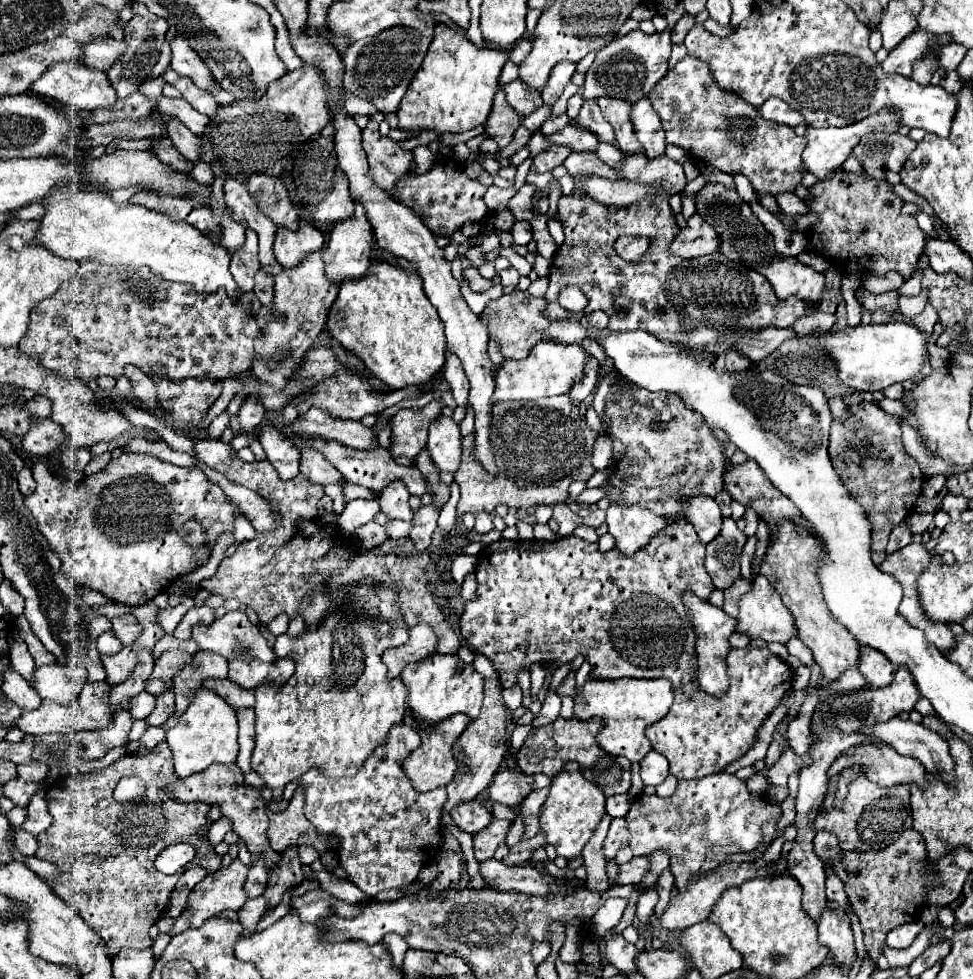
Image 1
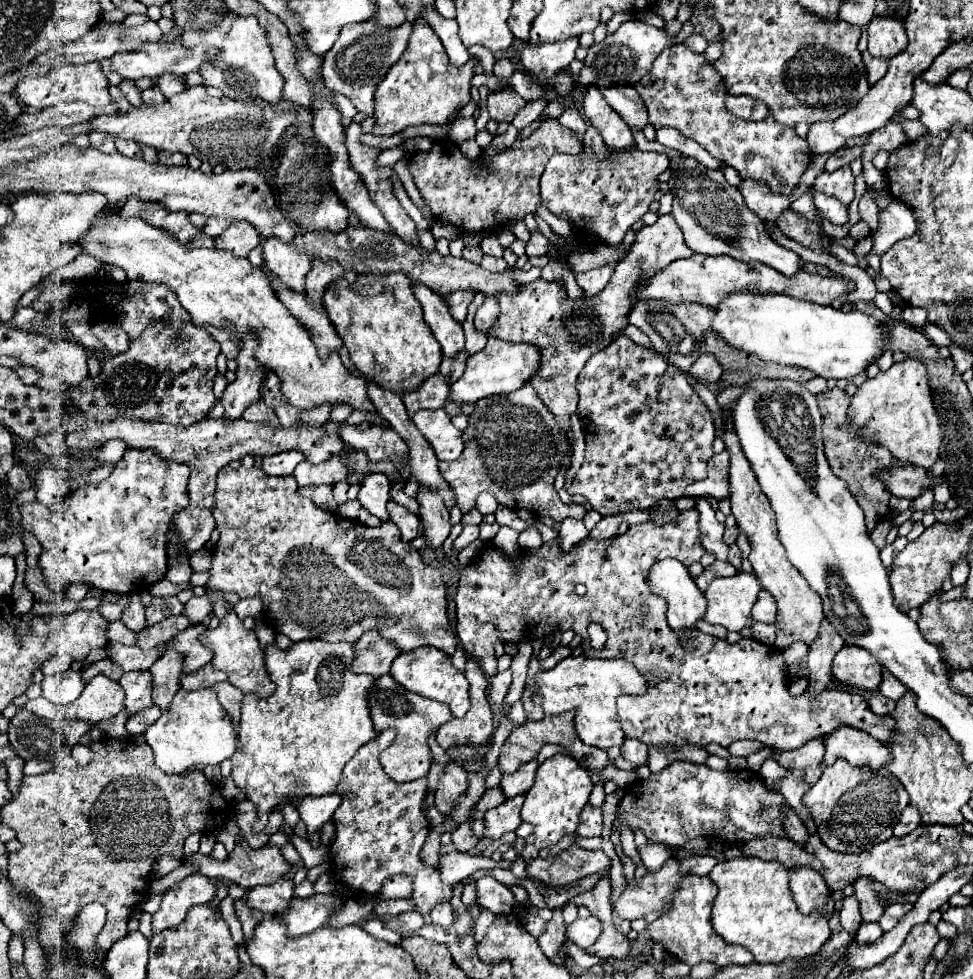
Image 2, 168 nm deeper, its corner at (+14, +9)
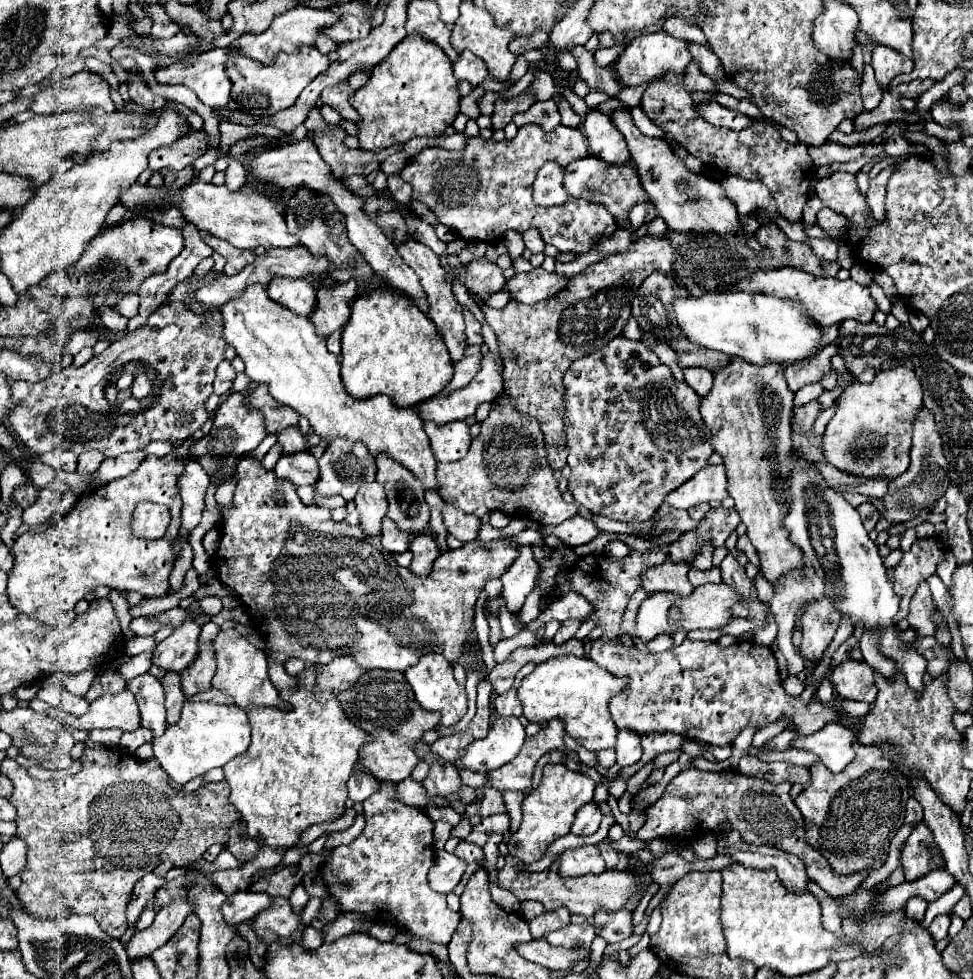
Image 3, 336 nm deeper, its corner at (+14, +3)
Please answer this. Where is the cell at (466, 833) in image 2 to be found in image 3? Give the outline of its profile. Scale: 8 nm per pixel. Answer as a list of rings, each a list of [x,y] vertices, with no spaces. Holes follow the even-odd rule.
[[[460,842],[458,846],[456,846],[456,852],[454,852],[460,860],[464,860],[464,862],[468,862],[468,864],[472,864],[472,862],[482,862],[484,860],[484,850],[480,848],[480,846],[472,846],[472,844],[468,844],[468,842]]]

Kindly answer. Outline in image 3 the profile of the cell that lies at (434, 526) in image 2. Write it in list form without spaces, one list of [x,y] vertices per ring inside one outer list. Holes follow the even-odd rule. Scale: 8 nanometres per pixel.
[[[420,534],[418,538],[414,538],[410,542],[410,548],[408,550],[414,554],[412,564],[410,564],[410,570],[416,572],[418,576],[426,576],[432,570],[434,560],[440,554],[440,550],[438,550],[436,540],[434,540],[432,534]]]

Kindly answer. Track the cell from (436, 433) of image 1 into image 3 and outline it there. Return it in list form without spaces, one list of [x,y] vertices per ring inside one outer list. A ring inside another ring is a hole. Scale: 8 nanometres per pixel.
[[[426,422],[424,430],[438,462],[456,462],[464,458],[472,442],[466,422],[450,422],[448,426],[432,426],[432,422]]]

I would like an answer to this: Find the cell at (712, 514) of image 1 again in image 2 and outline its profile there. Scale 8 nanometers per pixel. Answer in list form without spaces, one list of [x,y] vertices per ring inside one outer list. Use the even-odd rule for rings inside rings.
[[[704,496],[694,498],[694,510],[698,512],[700,520],[700,542],[702,548],[708,552],[714,552],[718,560],[726,560],[728,554],[728,546],[722,542],[722,534],[724,534],[724,524],[718,524],[714,510],[710,508],[708,500]]]

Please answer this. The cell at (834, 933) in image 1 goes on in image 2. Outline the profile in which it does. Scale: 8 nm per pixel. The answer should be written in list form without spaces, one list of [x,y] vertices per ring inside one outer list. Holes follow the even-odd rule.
[[[798,866],[790,870],[790,890],[802,914],[810,914],[812,910],[824,912],[830,890],[824,878],[814,872],[810,866]]]

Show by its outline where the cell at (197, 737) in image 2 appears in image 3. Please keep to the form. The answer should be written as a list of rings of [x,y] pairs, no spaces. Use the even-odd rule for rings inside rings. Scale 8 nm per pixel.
[[[186,702],[182,716],[174,726],[168,726],[160,738],[152,740],[154,756],[164,772],[180,786],[212,768],[222,768],[232,758],[244,754],[250,746],[250,724],[244,710],[238,706],[218,706],[210,702]]]

